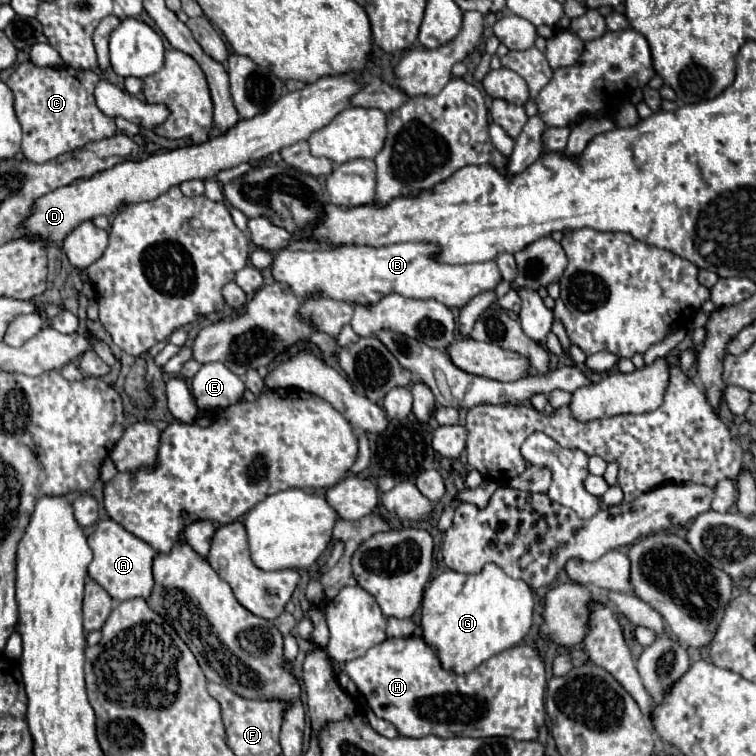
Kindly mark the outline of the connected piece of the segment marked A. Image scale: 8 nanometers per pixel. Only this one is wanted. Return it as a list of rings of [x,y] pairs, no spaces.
[[[102,519],[96,525],[96,531],[88,535],[88,545],[94,551],[94,559],[88,567],[88,575],[100,583],[112,599],[116,601],[126,601],[134,597],[148,597],[154,585],[152,579],[152,559],[154,559],[154,549],[138,539],[136,535],[128,533],[120,523],[112,519]]]

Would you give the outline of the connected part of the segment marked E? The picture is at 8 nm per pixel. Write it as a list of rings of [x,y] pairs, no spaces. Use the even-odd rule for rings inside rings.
[[[206,363],[192,379],[192,395],[200,409],[226,409],[242,401],[244,381],[222,363]]]

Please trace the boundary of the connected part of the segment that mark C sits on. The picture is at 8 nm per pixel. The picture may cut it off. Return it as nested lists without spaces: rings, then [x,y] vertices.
[[[32,61],[20,63],[6,81],[14,91],[16,115],[24,131],[22,153],[28,161],[44,163],[62,153],[74,151],[88,141],[112,137],[116,133],[114,119],[104,115],[96,101],[94,89],[98,73],[72,67],[38,67]]]

